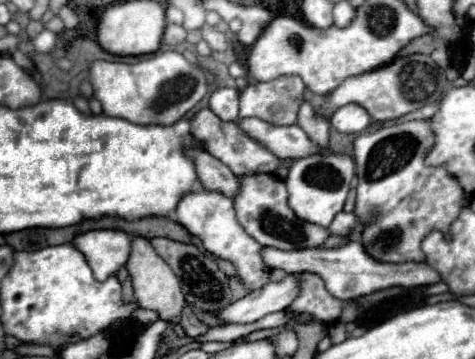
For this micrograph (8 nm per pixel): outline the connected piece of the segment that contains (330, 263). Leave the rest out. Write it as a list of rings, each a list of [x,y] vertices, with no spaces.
[[[350,241],[342,247],[334,247],[334,249],[322,249],[322,251],[278,251],[274,247],[266,247],[264,249],[264,259],[268,263],[268,267],[280,267],[286,273],[316,273],[324,279],[326,289],[342,299],[342,301],[350,301],[350,299],[358,299],[358,297],[366,297],[372,295],[376,291],[388,289],[388,287],[418,287],[418,285],[432,285],[440,281],[440,273],[436,269],[432,269],[428,263],[402,263],[402,265],[390,265],[390,263],[378,263],[376,259],[370,259],[370,255],[366,255],[366,251],[362,251],[362,243],[358,241]]]

